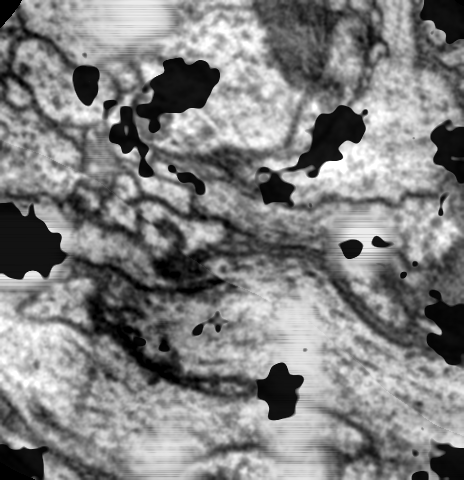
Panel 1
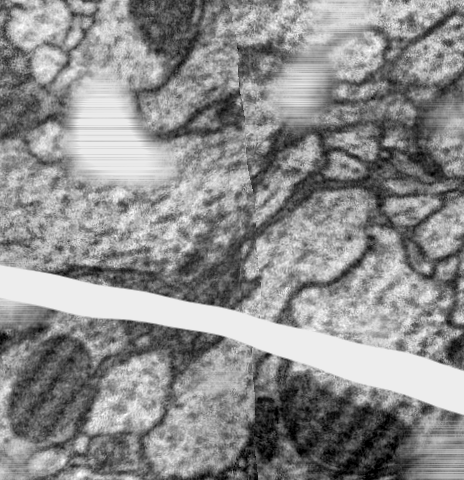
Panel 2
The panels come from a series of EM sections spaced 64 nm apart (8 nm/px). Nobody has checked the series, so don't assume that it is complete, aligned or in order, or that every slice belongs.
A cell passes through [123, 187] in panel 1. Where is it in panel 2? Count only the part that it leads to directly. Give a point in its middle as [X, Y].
[342, 166]

